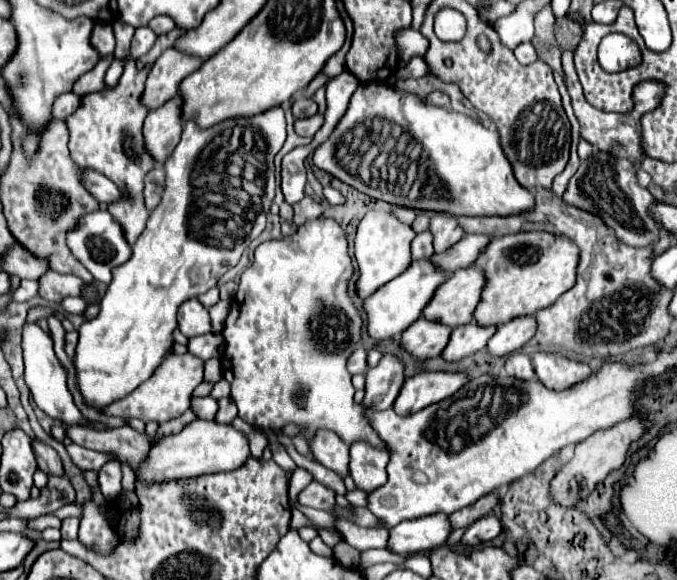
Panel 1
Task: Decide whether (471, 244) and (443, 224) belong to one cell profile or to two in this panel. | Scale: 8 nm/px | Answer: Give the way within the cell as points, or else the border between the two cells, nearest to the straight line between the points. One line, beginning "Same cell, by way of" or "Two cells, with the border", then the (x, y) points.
Two cells, with the border (434, 254), (444, 253), (466, 235)

